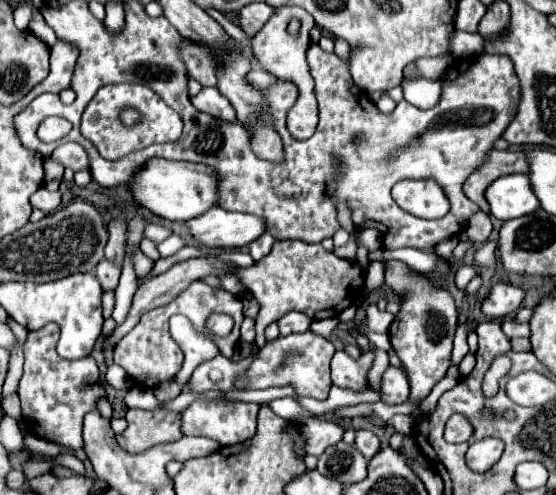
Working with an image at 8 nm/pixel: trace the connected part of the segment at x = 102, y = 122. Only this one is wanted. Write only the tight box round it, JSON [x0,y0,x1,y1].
[81,83,183,161]

